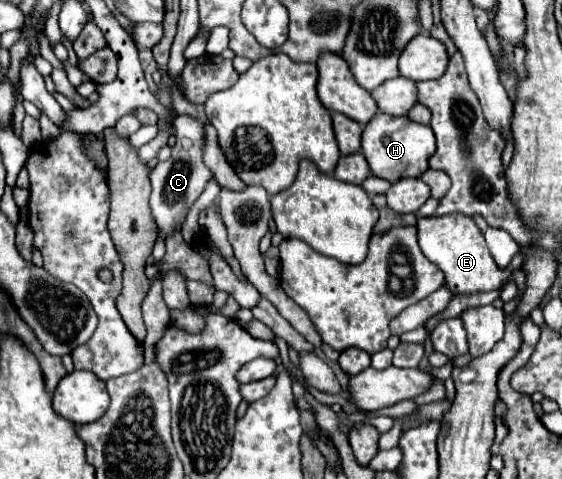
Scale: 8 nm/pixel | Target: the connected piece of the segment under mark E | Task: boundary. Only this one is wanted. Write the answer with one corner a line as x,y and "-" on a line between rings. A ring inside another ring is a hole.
449,213
447,217
419,215
417,229
419,229
419,247
423,255
445,273
445,281
453,293
499,289
511,279
511,273
523,264
523,255
519,252
505,269
499,267
487,249
481,229
475,225
471,217
463,217
463,213

